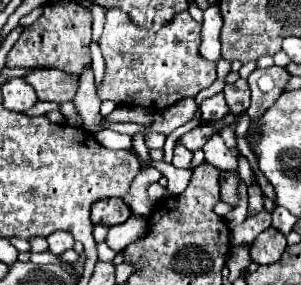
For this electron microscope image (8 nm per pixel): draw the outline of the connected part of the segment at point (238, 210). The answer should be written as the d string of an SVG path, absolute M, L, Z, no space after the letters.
M239 176L239 188L238 188L238 196L239 196L239 204L236 208L233 209L226 217L226 223L230 229L244 222L248 213L248 193L247 186L244 180Z

